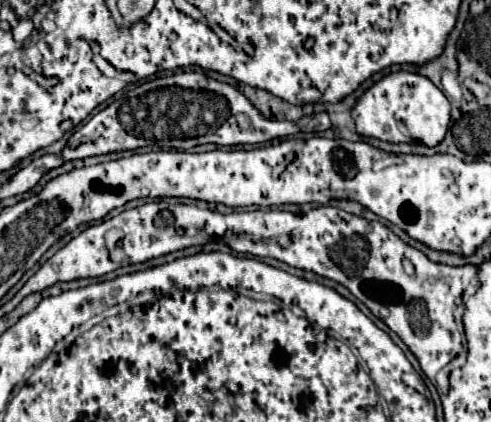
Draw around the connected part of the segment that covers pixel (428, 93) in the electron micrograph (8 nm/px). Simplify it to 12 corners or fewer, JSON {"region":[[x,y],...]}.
{"region":[[406,71],[352,109],[356,133],[388,143],[444,141],[450,103]]}

